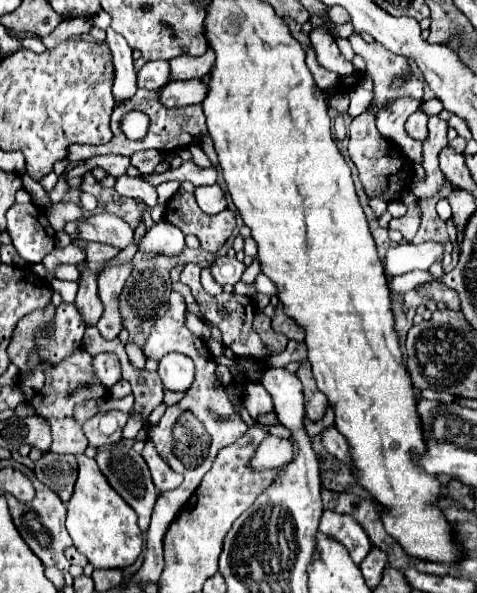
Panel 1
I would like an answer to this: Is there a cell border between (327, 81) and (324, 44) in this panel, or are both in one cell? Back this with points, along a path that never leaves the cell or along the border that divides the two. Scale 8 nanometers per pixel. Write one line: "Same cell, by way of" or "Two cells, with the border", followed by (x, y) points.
Two cells, with the border (311, 45), (313, 45), (317, 60), (323, 68), (336, 72), (339, 76), (348, 76), (356, 72)

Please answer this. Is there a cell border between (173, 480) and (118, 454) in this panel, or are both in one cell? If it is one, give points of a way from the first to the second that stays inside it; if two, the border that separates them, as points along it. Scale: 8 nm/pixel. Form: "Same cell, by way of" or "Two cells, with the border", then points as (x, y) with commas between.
Two cells, with the border (142, 454), (149, 467), (153, 482), (160, 493)

